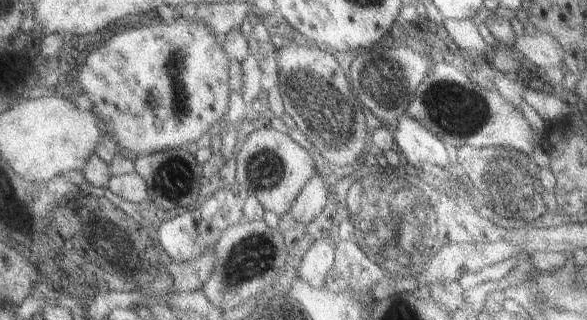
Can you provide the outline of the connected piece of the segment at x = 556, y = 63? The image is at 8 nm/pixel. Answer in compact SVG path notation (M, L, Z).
M540 31L532 35L524 33L515 36L512 48L518 56L524 56L543 70L553 67L560 69L564 58L563 50L557 43L557 39Z

